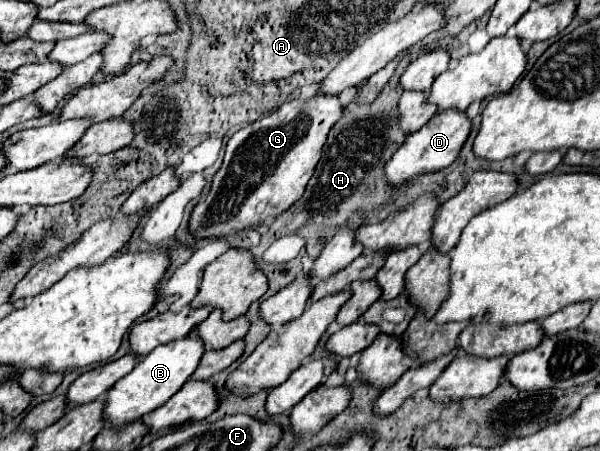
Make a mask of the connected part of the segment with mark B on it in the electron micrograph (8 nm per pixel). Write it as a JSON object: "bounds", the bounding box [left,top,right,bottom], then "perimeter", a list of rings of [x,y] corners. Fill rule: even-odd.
{"bounds":[104,332,206,428],"perimeter":[[[190,332],[188,336],[184,336],[180,340],[154,348],[146,358],[142,358],[138,362],[138,366],[128,376],[118,380],[118,384],[114,384],[114,388],[110,388],[110,392],[106,392],[106,396],[104,396],[106,426],[120,428],[122,424],[130,424],[130,420],[142,418],[144,414],[148,414],[148,412],[156,410],[158,406],[162,406],[164,402],[168,402],[168,398],[174,396],[182,388],[182,384],[194,374],[204,352],[206,352],[206,346],[196,332]]]}

